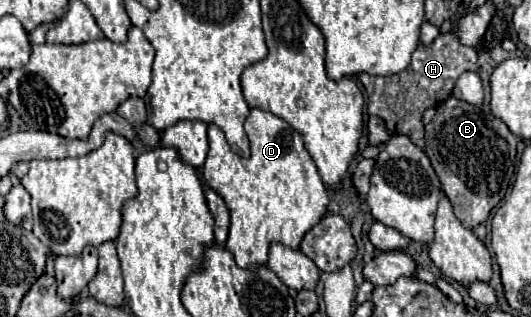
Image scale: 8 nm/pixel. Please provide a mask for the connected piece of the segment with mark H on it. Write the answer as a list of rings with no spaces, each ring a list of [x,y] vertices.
[[[452,33],[438,35],[428,47],[420,43],[414,51],[412,63],[402,73],[390,77],[372,77],[368,73],[358,75],[368,93],[368,115],[382,117],[390,135],[406,135],[414,145],[424,149],[424,111],[450,97],[456,79],[466,67],[478,67],[476,51],[472,47],[462,47]]]

